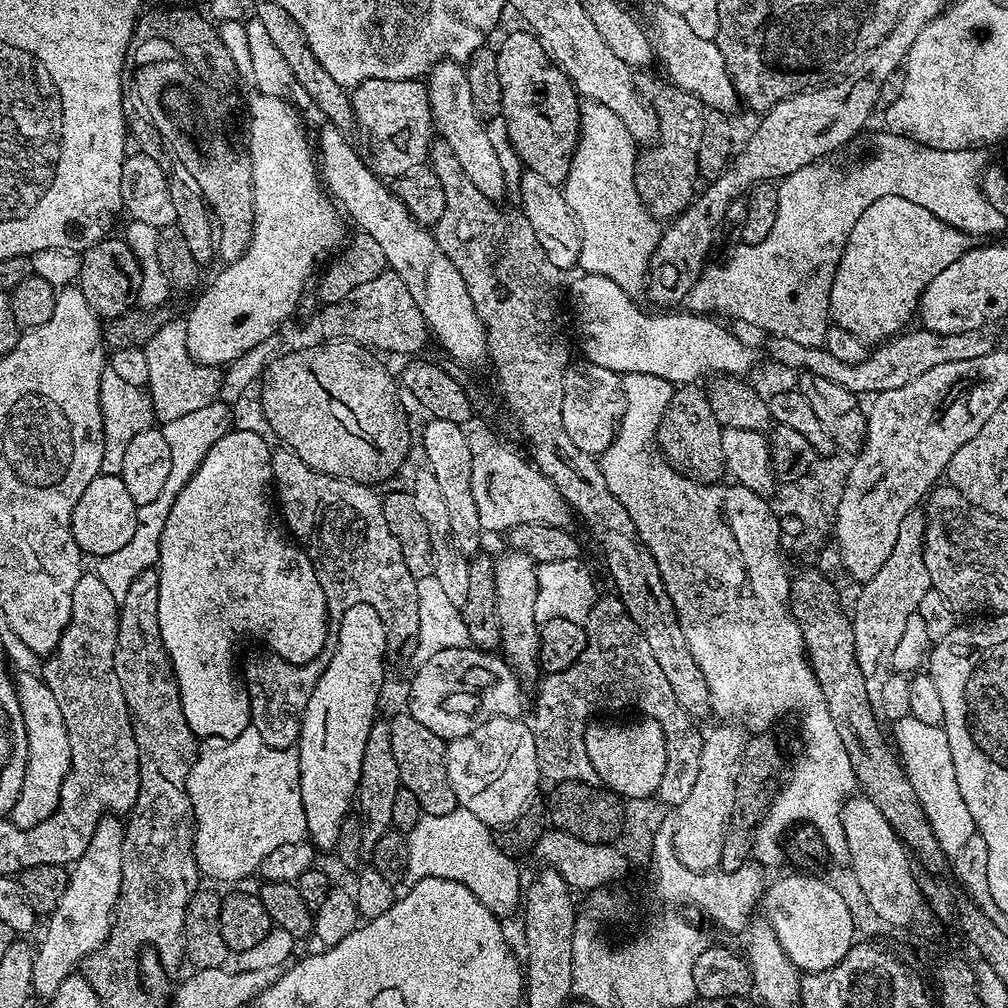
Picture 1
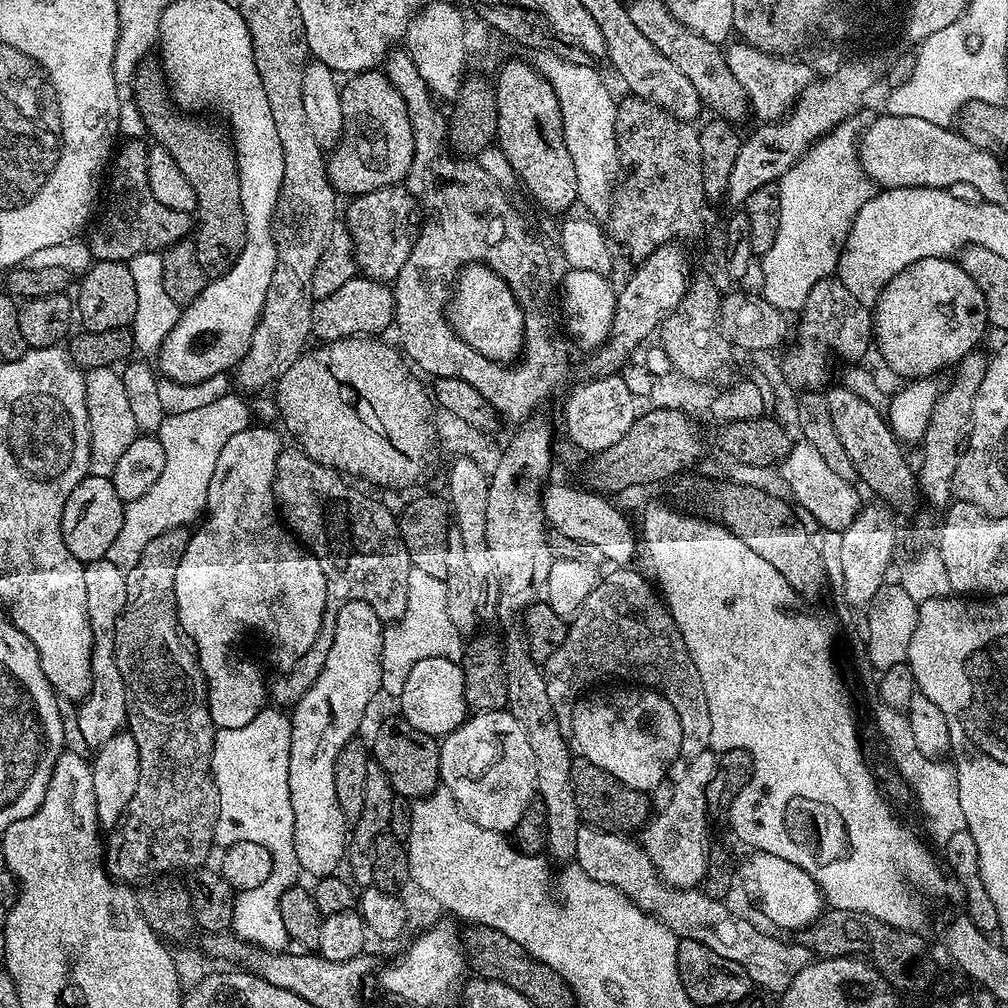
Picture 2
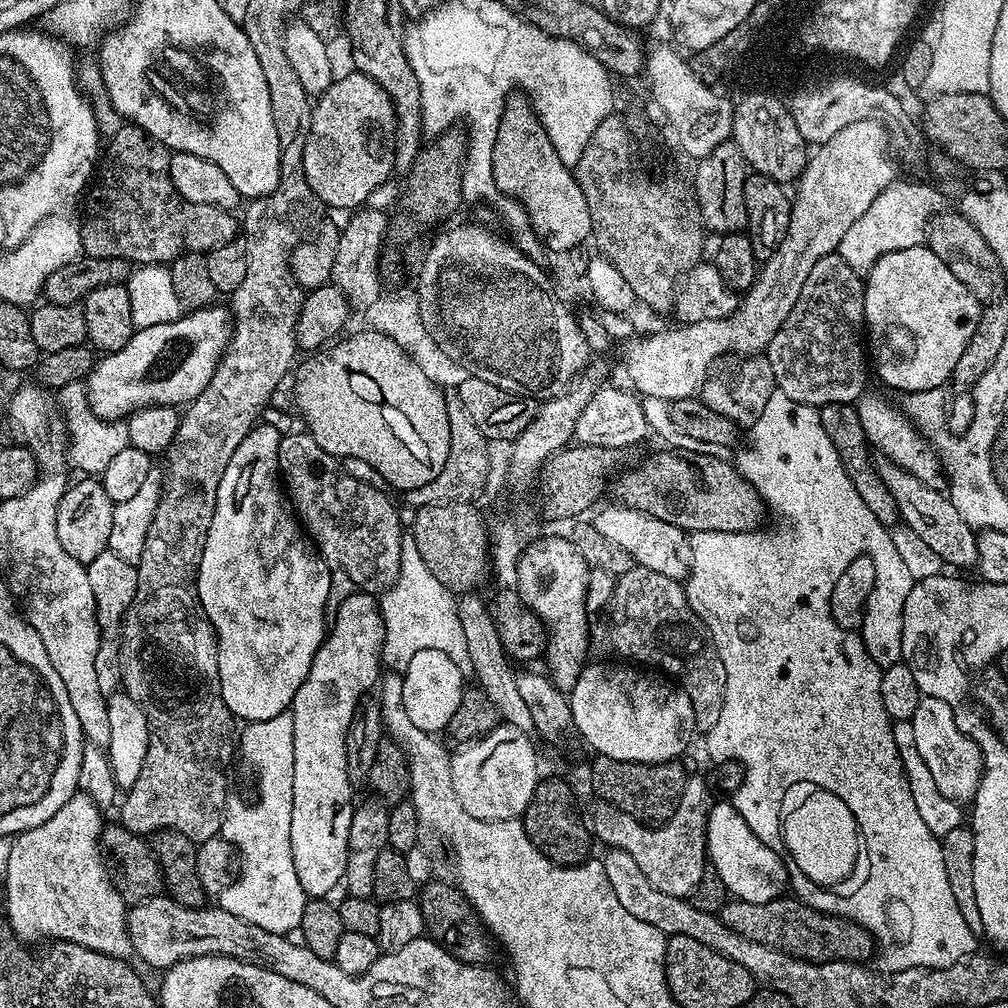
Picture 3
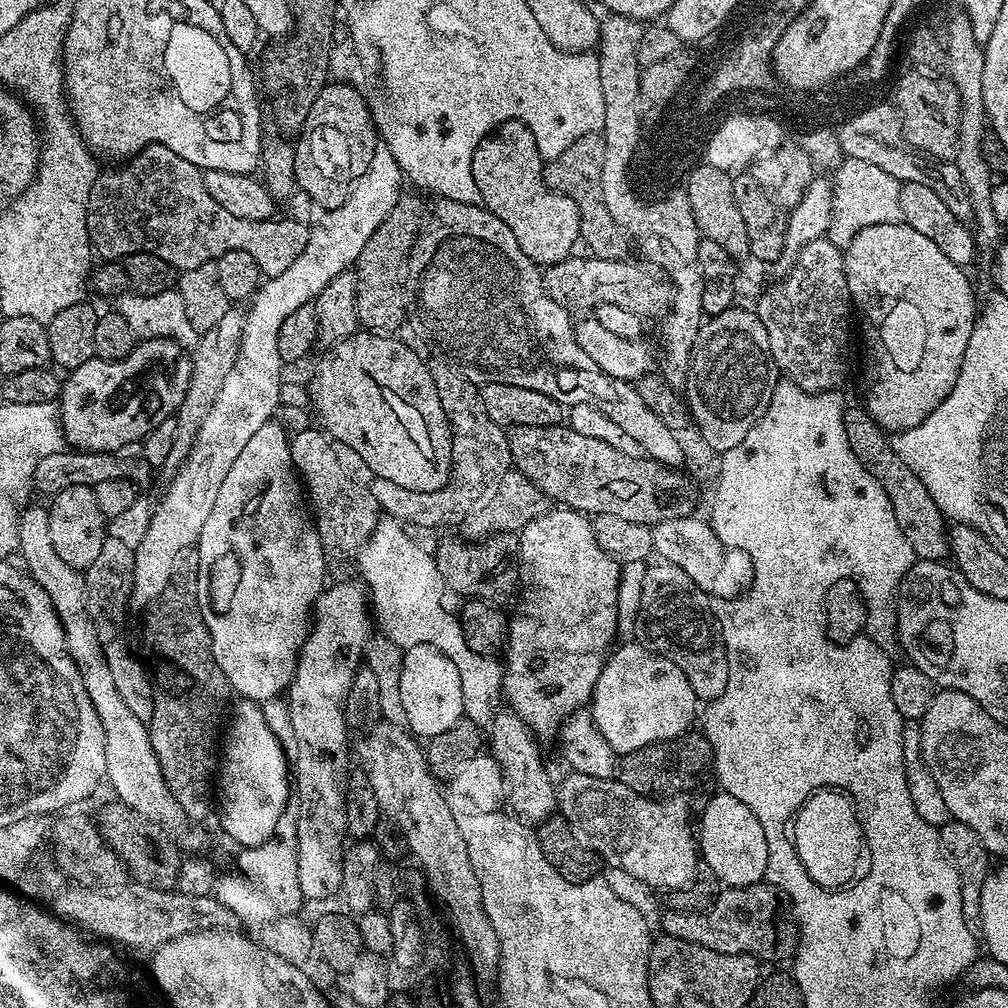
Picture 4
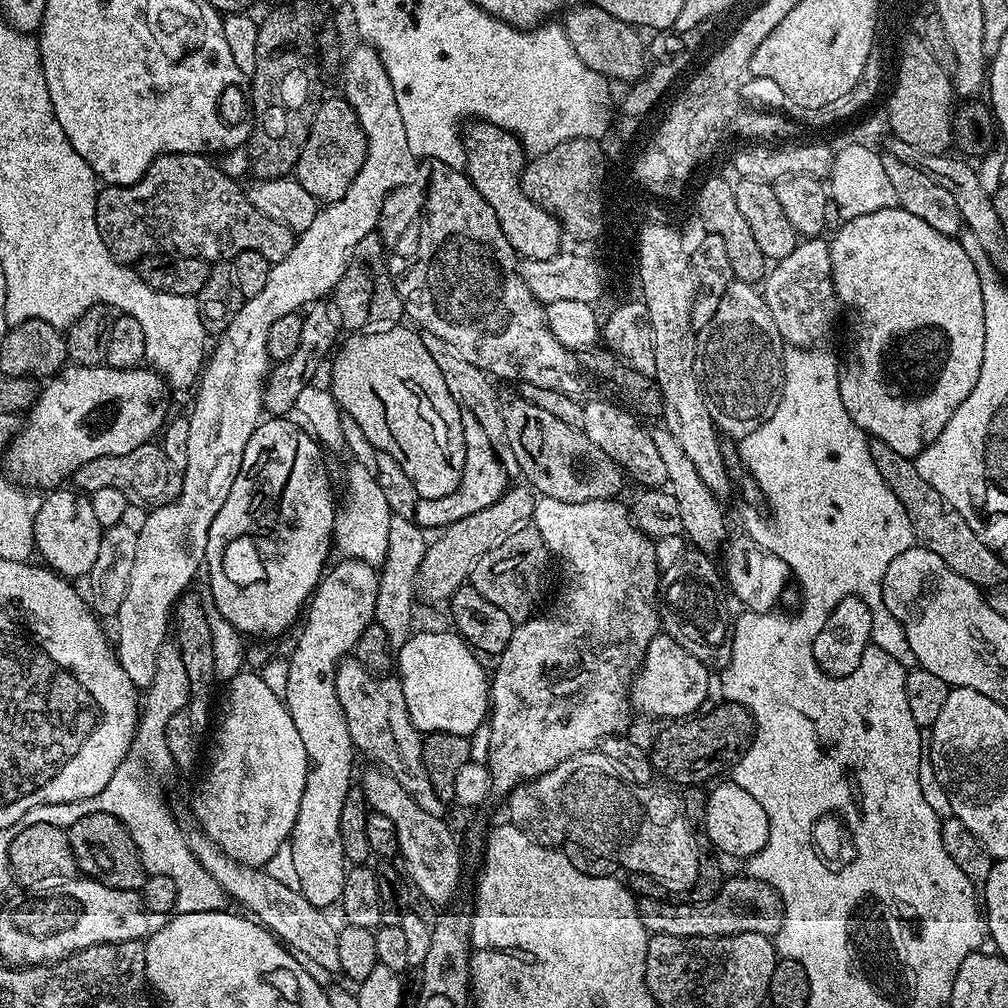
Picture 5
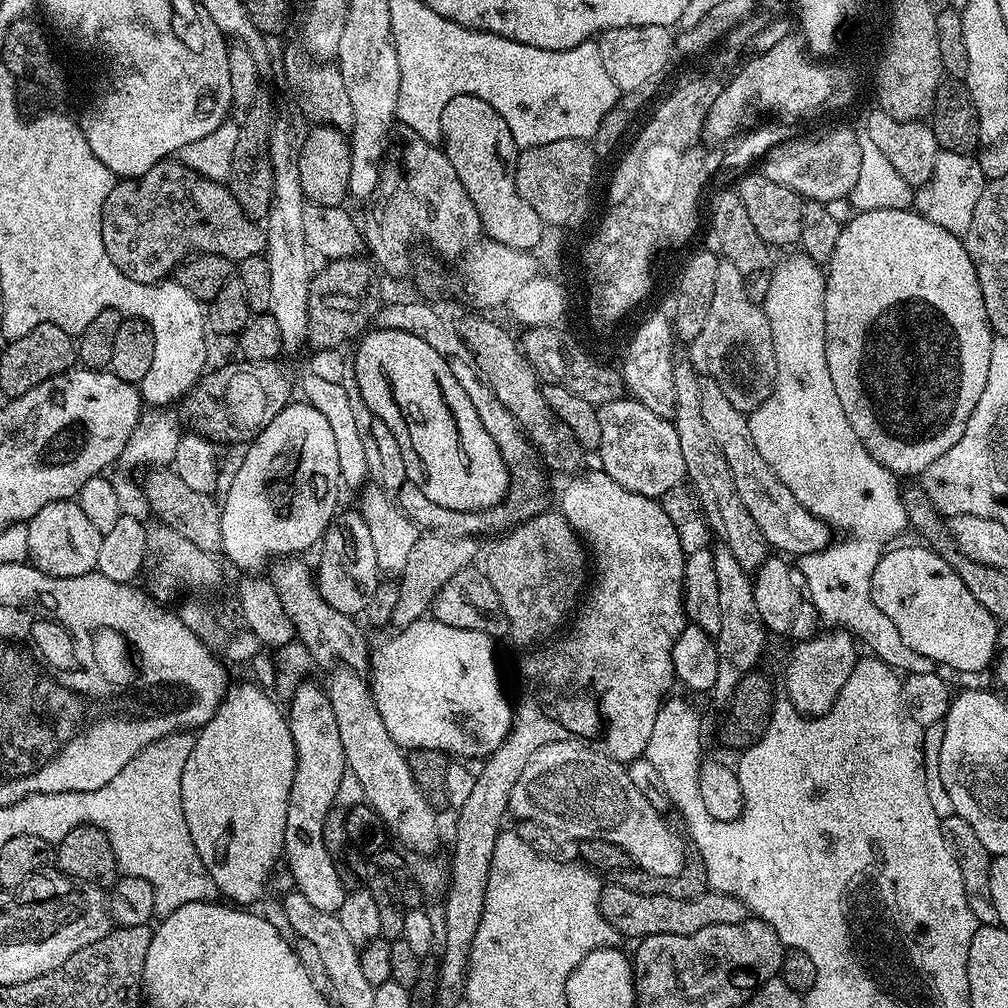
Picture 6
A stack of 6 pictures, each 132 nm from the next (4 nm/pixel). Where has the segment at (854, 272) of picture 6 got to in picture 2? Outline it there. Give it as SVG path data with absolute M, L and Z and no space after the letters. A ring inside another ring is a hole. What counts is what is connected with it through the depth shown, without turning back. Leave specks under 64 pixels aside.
M937 254L930 258L922 258L902 274L890 278L890 282L882 290L874 305L874 348L880 351L884 364L896 376L904 378L932 378L943 368L951 369L960 363L966 354L977 351L984 331L989 331L988 307L986 298L982 298L982 290L974 286L974 278L962 270L962 266L952 258Z

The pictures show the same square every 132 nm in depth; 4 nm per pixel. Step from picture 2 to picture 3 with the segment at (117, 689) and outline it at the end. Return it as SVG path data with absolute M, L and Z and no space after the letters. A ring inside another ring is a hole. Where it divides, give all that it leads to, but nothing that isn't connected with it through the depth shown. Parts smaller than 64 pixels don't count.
M106 551L98 554L94 562L86 565L90 578L90 590L94 590L96 617L100 627L100 645L98 658L94 658L94 670L98 673L98 688L107 698L121 687L124 679L122 658L120 657L120 635L124 629L124 615L134 602L134 594L138 590L138 574L136 564L126 562L126 558L118 558L118 554Z

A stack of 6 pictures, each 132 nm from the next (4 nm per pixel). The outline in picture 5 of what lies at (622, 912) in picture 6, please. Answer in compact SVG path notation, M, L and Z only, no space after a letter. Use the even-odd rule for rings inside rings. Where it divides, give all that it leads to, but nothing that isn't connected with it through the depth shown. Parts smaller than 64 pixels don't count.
M741 874L733 878L725 879L724 885L714 894L710 902L694 904L672 904L671 899L666 900L645 900L639 901L638 907L640 917L646 926L649 934L661 936L670 934L671 936L733 936L734 934L762 934L763 936L775 937L781 926L784 924L784 903L777 892L766 882L747 874Z

